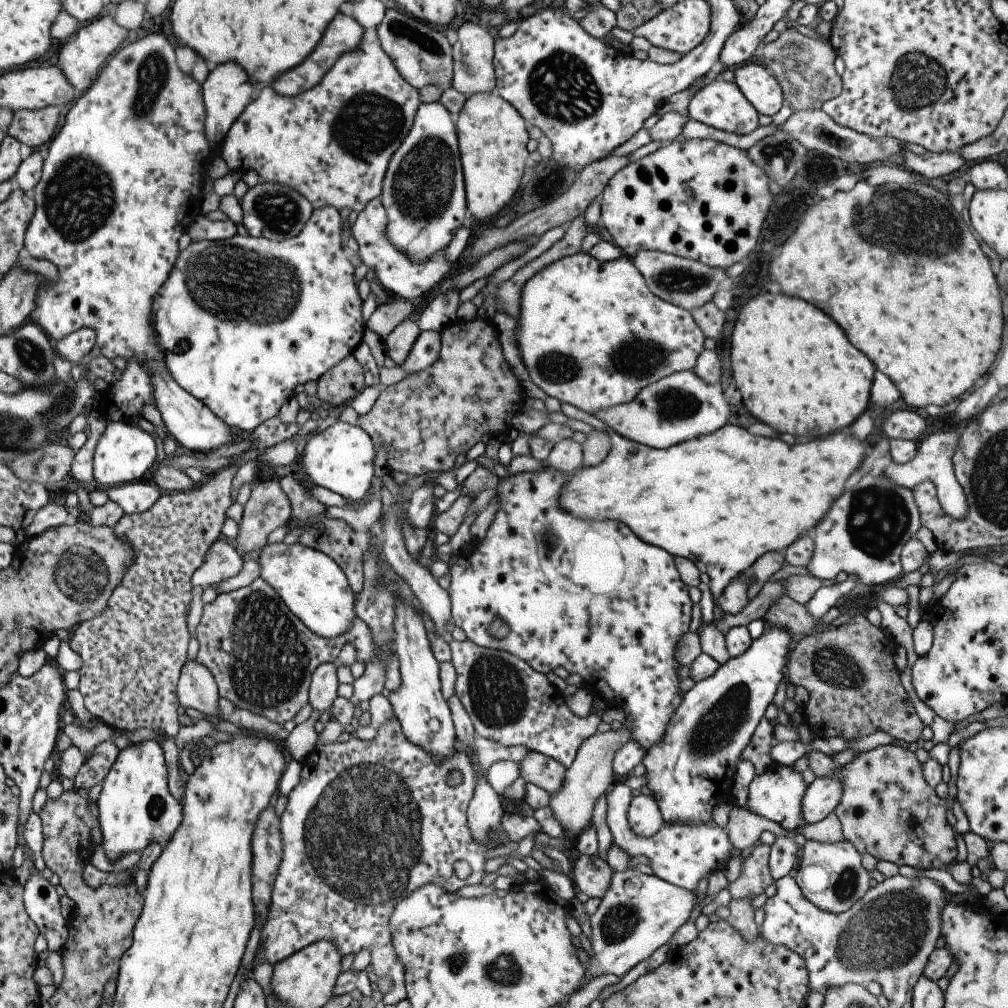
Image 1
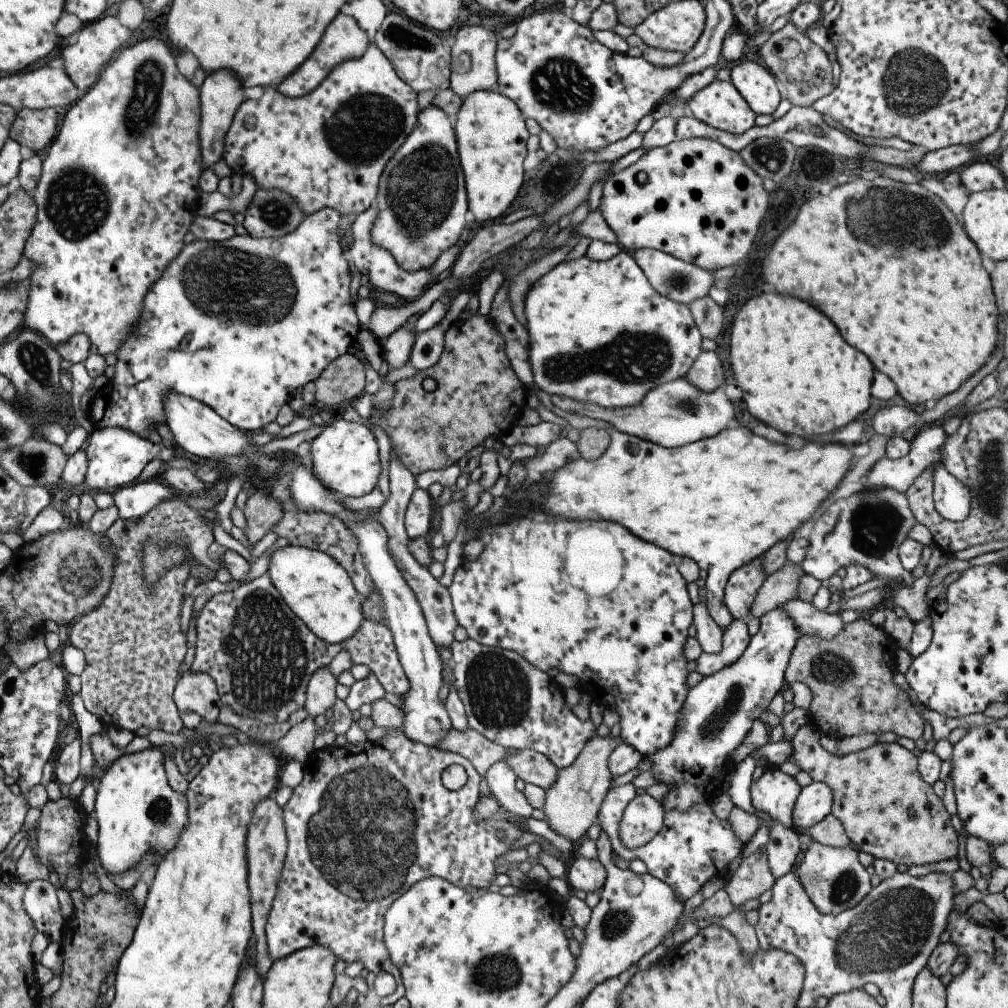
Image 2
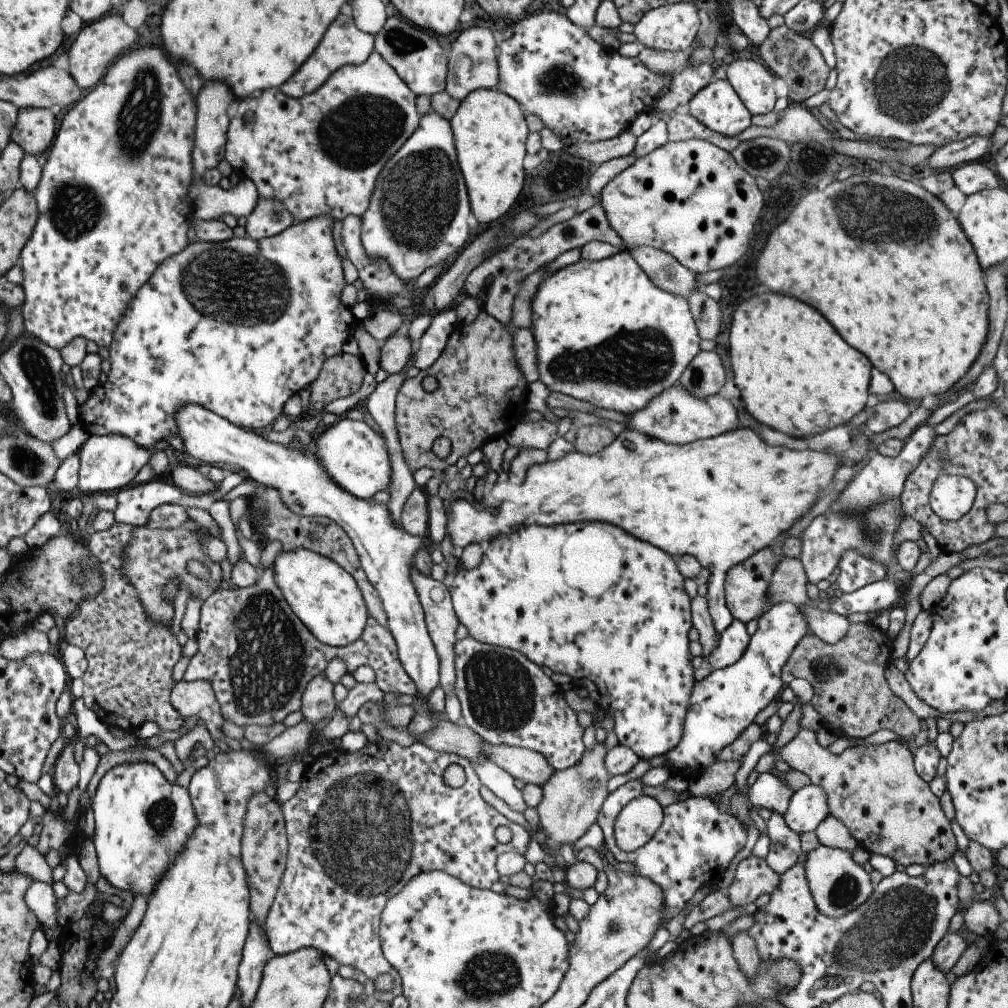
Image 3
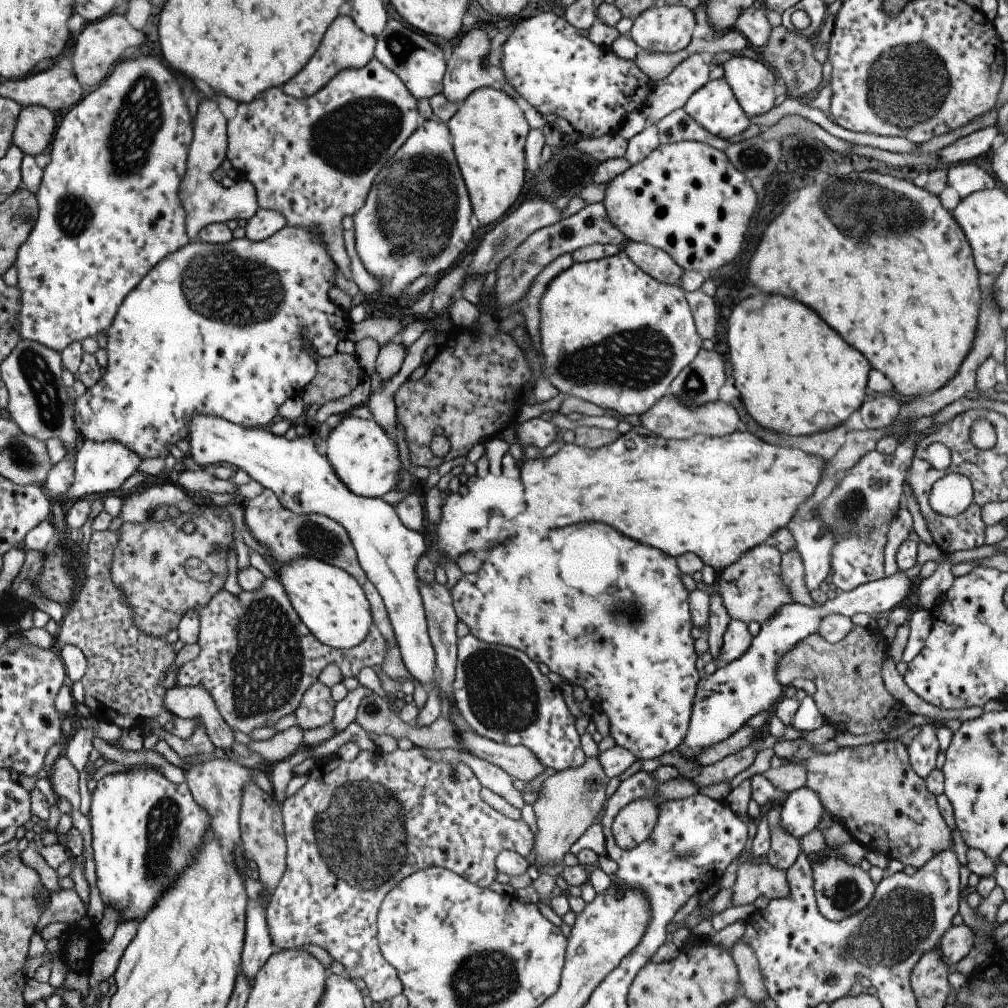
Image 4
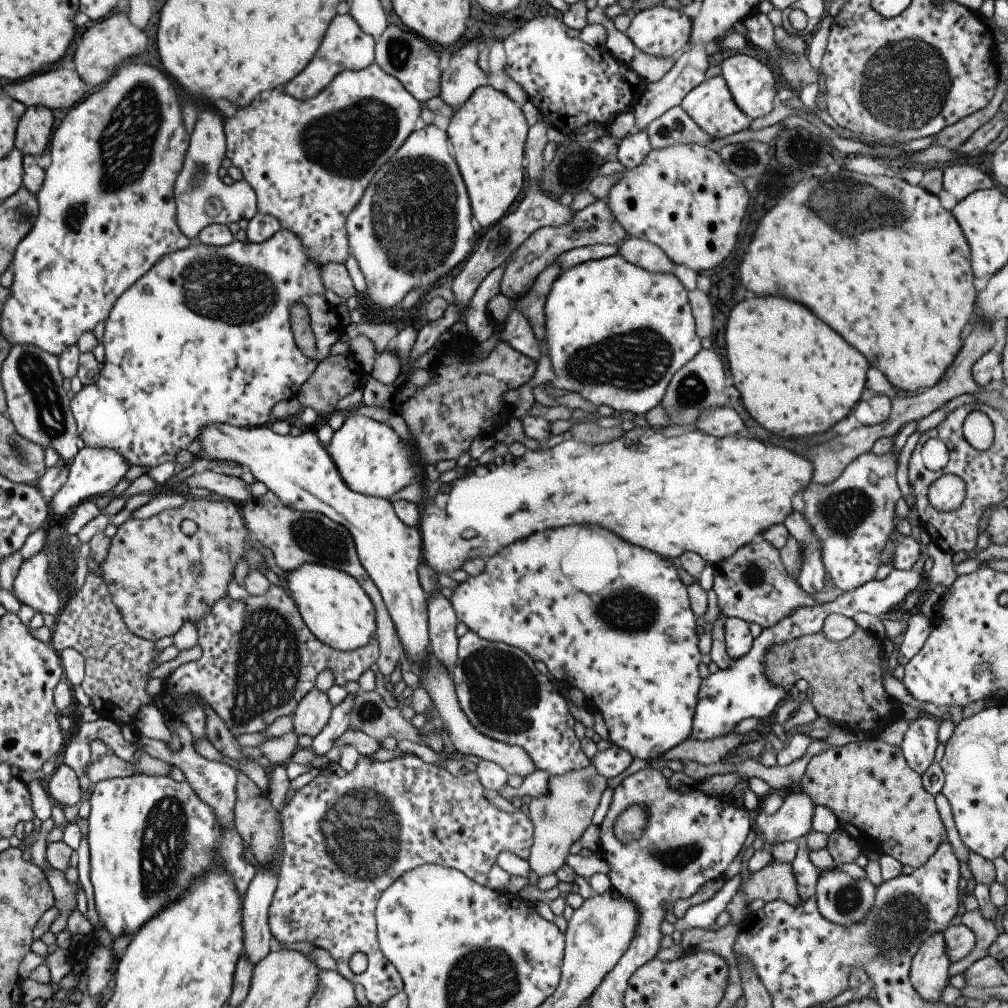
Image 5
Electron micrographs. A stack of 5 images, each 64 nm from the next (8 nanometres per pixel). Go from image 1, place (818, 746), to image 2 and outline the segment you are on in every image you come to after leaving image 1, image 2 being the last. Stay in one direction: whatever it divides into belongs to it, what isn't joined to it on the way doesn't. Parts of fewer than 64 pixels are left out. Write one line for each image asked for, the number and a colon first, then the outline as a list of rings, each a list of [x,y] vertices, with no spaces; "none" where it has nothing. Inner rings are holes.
2: [[[775,742],[775,744],[765,744],[761,750],[757,750],[755,754],[747,756],[743,762],[733,766],[733,772],[729,774],[729,782],[727,782],[727,794],[731,798],[731,802],[735,804],[735,808],[741,808],[749,814],[753,814],[753,806],[751,806],[751,774],[755,770],[755,764],[759,758],[771,758],[771,766],[779,766],[781,762],[789,762],[793,756],[793,746],[791,742]]]

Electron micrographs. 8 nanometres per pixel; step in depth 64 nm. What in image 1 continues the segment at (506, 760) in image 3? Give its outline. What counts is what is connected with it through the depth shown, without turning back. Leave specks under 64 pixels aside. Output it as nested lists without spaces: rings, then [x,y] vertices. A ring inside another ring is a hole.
[[[529,752],[519,762],[519,766],[521,766],[521,776],[527,784],[535,784],[541,790],[549,792],[551,796],[563,788],[567,768],[559,764],[555,758],[549,758],[537,752]]]

